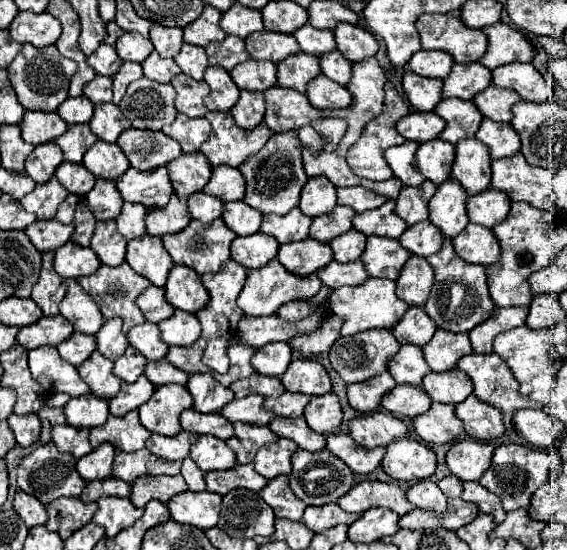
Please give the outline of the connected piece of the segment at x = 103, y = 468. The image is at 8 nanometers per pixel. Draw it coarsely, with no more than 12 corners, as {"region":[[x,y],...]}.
{"region":[[100,445],[78,459],[84,481],[112,475],[114,447]]}

